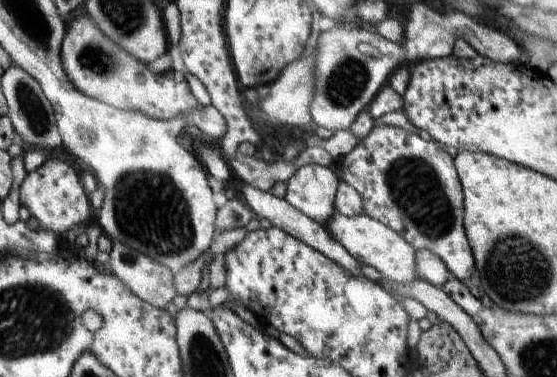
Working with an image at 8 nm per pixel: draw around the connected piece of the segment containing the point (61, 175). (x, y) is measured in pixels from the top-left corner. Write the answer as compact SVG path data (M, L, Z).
M47 160L35 172L27 173L19 186L20 204L29 210L42 230L64 237L68 230L91 224L91 206L82 181L73 166L61 160Z

